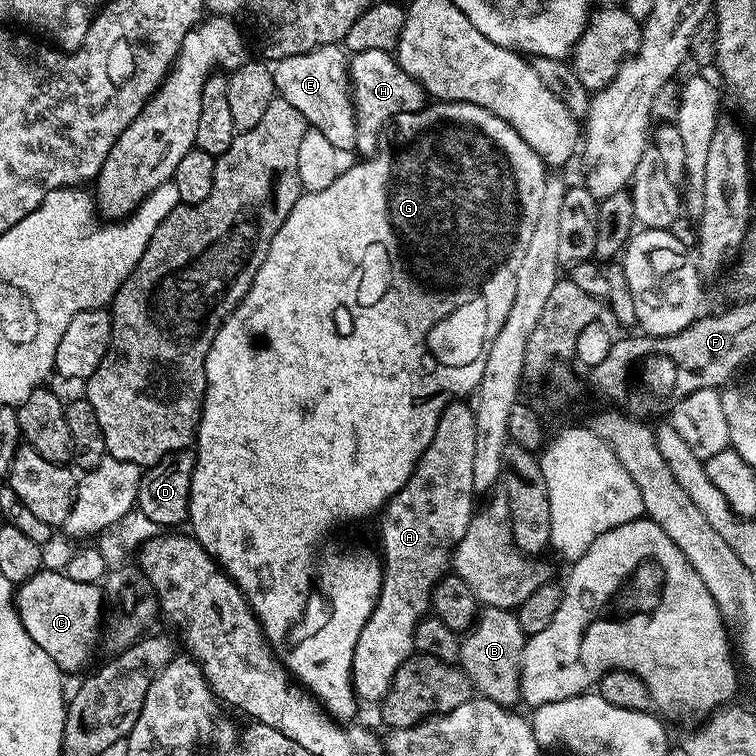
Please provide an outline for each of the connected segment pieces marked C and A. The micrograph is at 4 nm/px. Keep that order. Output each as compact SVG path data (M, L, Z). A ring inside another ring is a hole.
M42 570L15 589L14 599L16 613L20 616L26 634L30 634L30 638L38 642L38 646L42 646L50 658L54 658L61 673L76 672L91 658L92 647L98 644L98 633L102 628L100 584L74 582L74 578L64 575L60 570Z
M453 402L446 406L430 446L416 463L416 469L408 481L394 494L383 509L380 520L380 548L384 584L380 587L380 597L374 606L369 620L358 634L358 646L354 646L352 663L352 687L357 693L373 692L376 698L382 698L390 690L398 666L414 652L414 630L418 622L429 615L432 603L432 589L449 571L452 554L456 544L462 542L462 534L470 526L474 509L474 434L476 433L476 414L473 405L468 402Z

